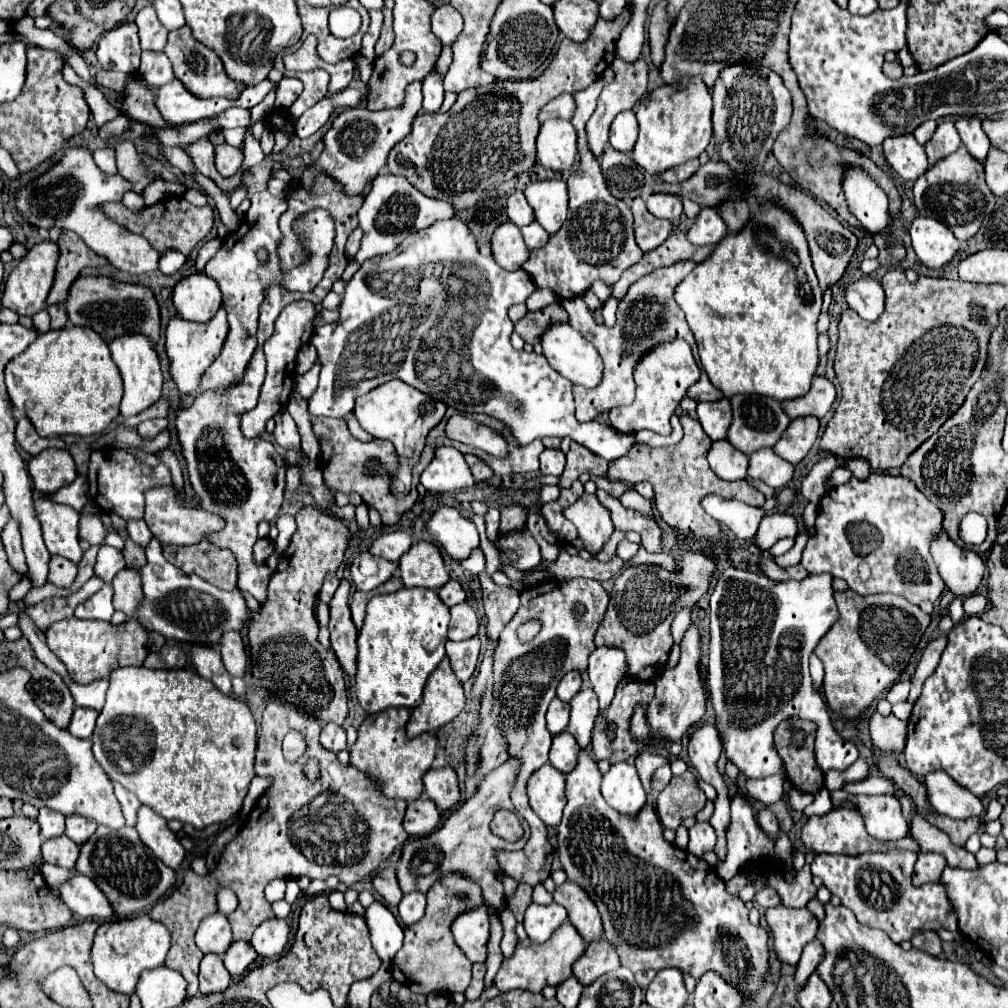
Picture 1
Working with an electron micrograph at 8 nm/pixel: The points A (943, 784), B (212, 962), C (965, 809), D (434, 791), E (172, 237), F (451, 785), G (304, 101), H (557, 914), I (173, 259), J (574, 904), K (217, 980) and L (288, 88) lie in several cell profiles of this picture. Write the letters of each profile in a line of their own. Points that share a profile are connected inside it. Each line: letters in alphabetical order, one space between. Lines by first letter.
A C
B K
D F
E
G
H
I
J
L

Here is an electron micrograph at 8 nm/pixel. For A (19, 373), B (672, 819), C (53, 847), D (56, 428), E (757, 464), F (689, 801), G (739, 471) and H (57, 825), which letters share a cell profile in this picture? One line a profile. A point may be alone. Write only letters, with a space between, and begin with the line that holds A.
A D
B F
C
E
G
H

